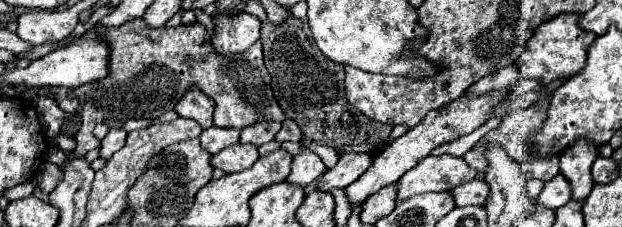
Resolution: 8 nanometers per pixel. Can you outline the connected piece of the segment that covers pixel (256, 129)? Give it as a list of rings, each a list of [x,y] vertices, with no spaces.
[[[259,121],[255,125],[249,125],[241,129],[241,143],[253,143],[253,145],[263,145],[267,141],[275,139],[275,133],[281,129],[281,123],[277,121]]]

